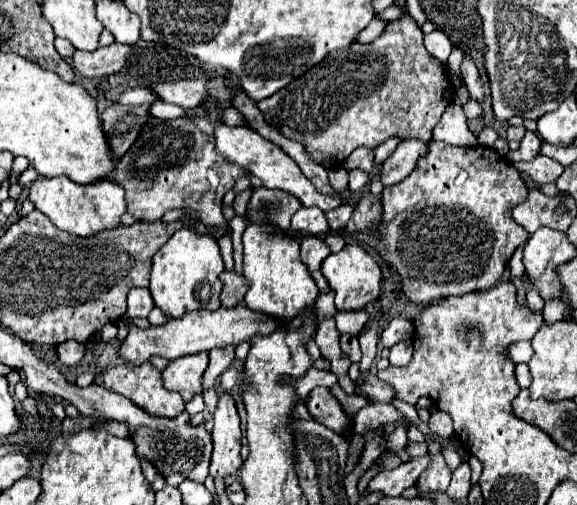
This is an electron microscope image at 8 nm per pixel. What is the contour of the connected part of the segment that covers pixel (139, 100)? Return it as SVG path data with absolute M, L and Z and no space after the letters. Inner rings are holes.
M135 87L135 89L127 89L119 95L117 103L121 105L143 105L143 103L157 103L159 99L145 87Z

